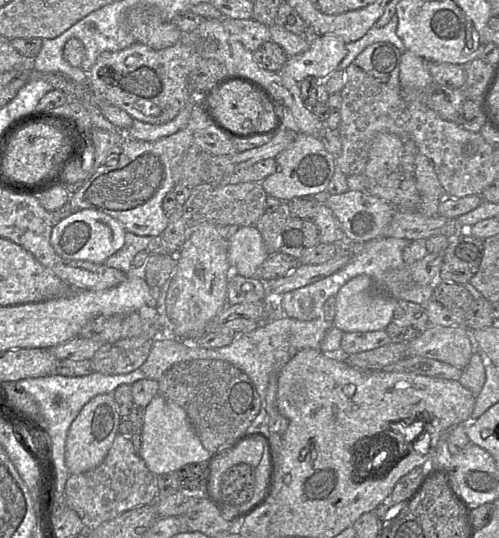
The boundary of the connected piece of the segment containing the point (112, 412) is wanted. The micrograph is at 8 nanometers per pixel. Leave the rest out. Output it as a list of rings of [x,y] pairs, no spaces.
[[[100,394],[87,402],[71,423],[65,443],[65,462],[70,474],[80,474],[99,466],[105,459],[116,435],[121,417],[113,394]]]

